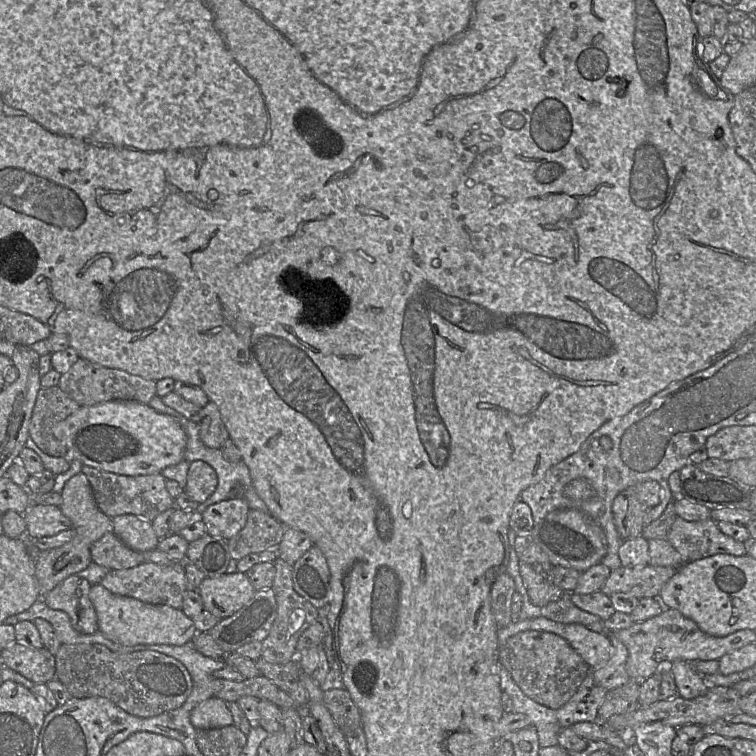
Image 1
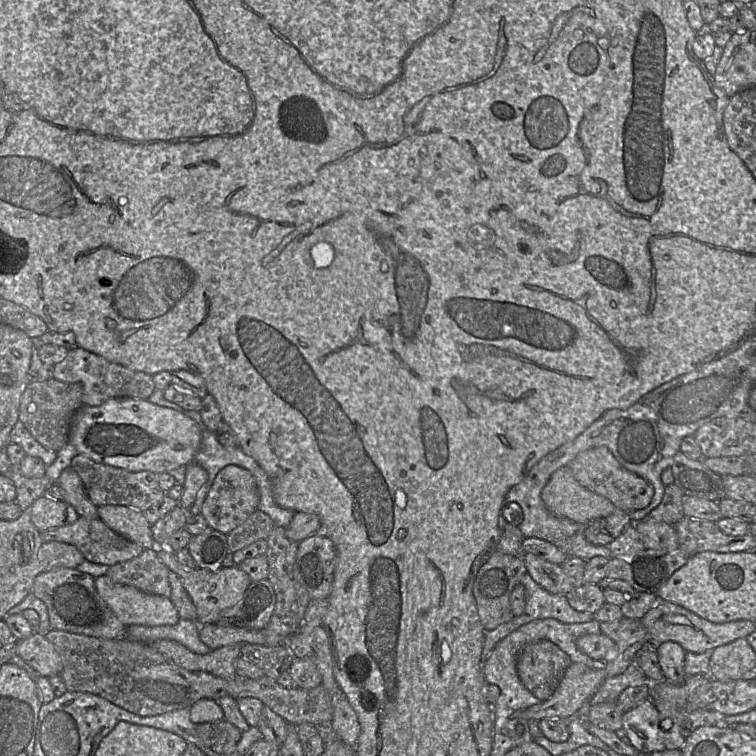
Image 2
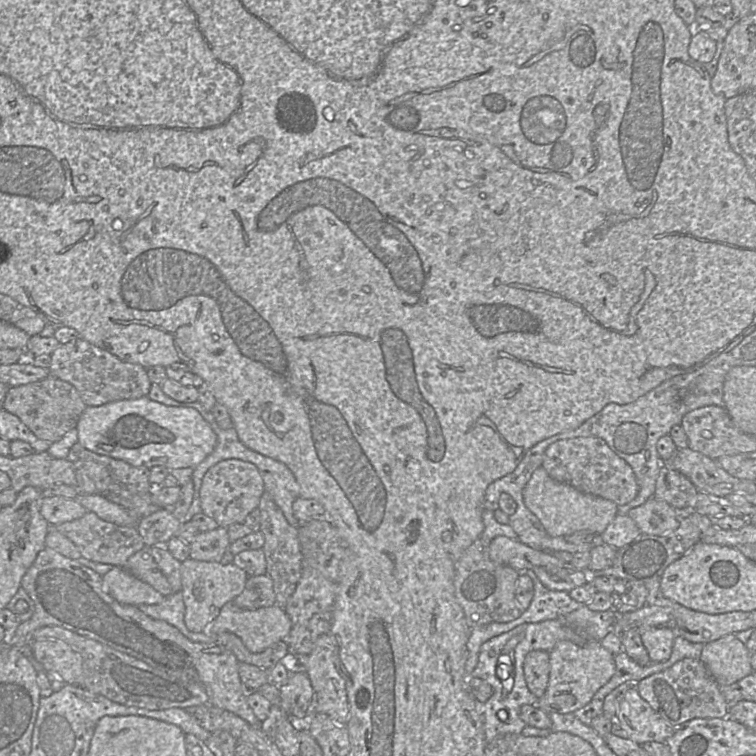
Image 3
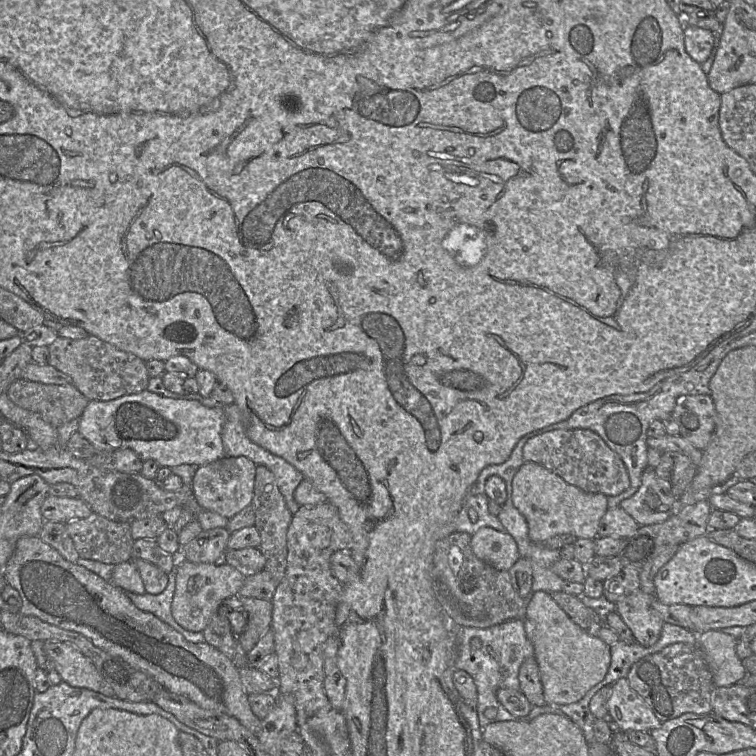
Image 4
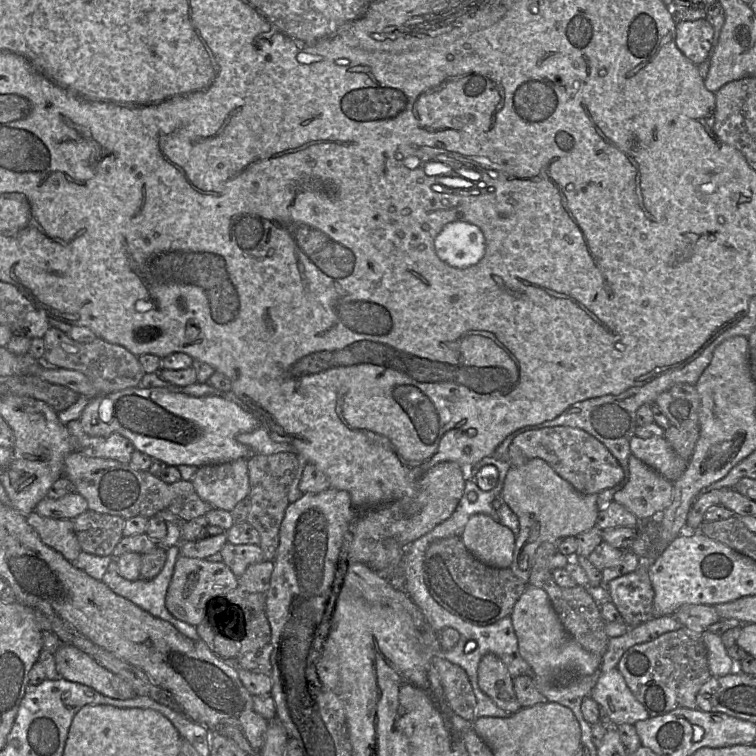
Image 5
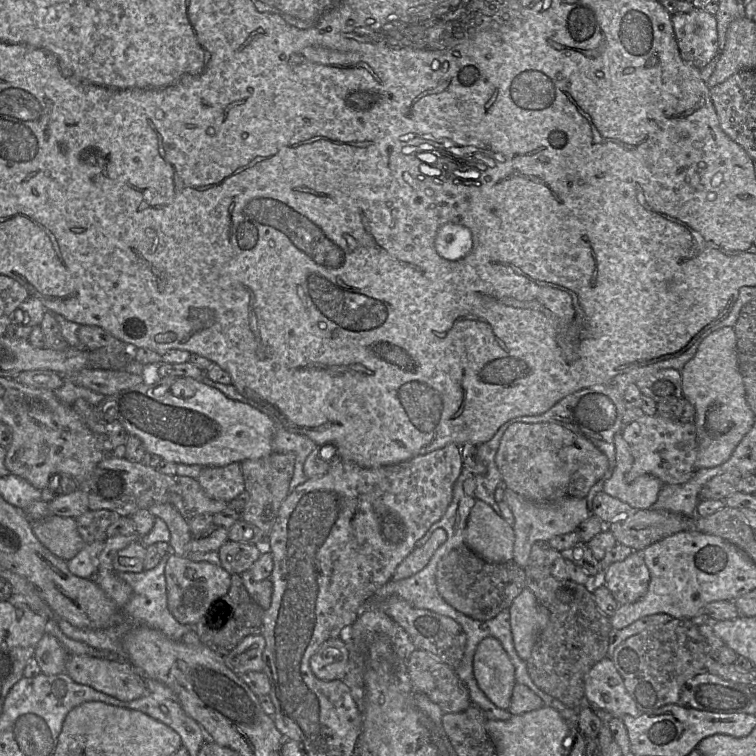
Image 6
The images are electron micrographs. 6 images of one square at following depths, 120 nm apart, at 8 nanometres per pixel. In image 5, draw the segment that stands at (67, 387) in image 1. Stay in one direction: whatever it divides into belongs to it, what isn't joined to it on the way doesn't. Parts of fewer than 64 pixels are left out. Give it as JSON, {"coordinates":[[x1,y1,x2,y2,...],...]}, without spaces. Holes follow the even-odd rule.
{"coordinates":[[51,326,44,336,44,341,45,353,42,360,46,365,83,373,99,394,111,394,127,388,138,387,146,374,139,357,123,346,111,344,101,338,96,338,88,343,80,343]]}

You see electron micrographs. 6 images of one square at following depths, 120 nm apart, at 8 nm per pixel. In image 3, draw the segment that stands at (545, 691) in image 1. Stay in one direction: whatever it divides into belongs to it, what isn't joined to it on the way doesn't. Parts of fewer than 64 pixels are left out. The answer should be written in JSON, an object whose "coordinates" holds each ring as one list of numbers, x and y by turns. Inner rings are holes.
{"coordinates":[[533,650,524,660,523,671,529,690,539,699,547,689,550,673,550,653,546,650]]}

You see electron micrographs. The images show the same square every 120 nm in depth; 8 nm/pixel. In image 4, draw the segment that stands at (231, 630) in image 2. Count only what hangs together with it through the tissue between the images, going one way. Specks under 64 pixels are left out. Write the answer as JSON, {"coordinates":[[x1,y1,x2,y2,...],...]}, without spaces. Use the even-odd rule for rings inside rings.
{"coordinates":[[238,595,223,601,229,611,243,607,249,615,246,630,239,635,239,642,245,652,249,652,271,627,273,605,271,601]]}

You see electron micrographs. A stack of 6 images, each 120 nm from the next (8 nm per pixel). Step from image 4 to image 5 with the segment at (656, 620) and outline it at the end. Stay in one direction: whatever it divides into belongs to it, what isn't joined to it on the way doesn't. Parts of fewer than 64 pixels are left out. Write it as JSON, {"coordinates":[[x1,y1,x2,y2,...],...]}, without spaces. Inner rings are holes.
{"coordinates":[[645,562,634,572,611,580,606,588,611,602,630,628,655,618,654,590]]}

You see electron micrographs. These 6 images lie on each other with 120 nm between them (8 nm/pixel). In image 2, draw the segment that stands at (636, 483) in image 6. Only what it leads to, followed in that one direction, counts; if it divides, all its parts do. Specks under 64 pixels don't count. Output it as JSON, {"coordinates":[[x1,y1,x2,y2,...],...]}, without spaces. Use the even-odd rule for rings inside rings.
{"coordinates":[[649,515,633,524,641,535,645,549,671,552,679,547,677,533,673,525,655,521]]}

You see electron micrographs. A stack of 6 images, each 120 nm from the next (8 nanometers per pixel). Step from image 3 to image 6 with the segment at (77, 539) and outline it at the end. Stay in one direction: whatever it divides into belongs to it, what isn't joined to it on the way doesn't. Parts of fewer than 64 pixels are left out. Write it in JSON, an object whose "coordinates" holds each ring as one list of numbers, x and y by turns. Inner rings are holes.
{"coordinates":[[89,510,78,518,77,528,86,544,108,538,107,528,119,519,120,515,111,510]]}

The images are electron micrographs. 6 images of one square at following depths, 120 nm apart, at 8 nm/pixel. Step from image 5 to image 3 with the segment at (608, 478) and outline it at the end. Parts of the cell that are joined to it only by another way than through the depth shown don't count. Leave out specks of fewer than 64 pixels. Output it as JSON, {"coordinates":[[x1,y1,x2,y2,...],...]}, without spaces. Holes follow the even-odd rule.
{"coordinates":[[596,436,560,439,552,443,544,453,542,468,548,475,577,490,626,505,639,492,639,486,631,466,615,454,606,442]]}

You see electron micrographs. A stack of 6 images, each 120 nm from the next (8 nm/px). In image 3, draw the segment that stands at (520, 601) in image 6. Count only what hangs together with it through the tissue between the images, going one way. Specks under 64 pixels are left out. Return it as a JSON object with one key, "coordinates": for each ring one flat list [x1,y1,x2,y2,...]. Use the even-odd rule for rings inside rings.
{"coordinates":[[560,641,550,653,549,682,545,694,535,704,547,713,573,713,591,701,595,693,614,675,616,664,612,653,600,642,589,641,578,645]]}

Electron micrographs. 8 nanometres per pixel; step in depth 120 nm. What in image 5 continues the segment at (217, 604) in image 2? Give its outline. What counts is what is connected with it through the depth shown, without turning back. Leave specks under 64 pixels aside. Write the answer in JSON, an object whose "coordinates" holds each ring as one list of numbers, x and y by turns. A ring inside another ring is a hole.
{"coordinates":[[179,555,167,589,165,605,174,618,196,627,204,620,205,607,210,599,223,596,238,586,238,578,223,561,210,562]]}

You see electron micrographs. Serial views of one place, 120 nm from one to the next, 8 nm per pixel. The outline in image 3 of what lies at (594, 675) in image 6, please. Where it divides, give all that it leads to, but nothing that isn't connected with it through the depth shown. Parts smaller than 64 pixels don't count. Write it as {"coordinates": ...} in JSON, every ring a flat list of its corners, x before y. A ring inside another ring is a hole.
{"coordinates":[[636,687,625,694,616,717,627,732,628,739,640,745,651,741,665,743,675,732,675,728,664,721,640,696]]}

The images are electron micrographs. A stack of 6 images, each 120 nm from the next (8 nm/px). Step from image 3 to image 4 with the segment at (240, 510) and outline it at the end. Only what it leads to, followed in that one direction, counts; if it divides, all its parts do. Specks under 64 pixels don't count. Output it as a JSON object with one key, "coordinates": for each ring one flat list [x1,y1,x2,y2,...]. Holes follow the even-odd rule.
{"coordinates":[[245,456,223,457,196,468,190,487,201,510,212,511,231,519,251,505,257,465]]}

